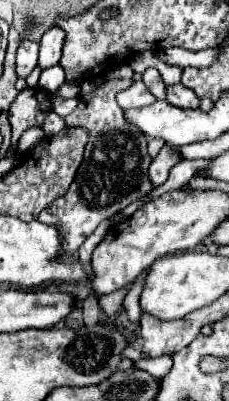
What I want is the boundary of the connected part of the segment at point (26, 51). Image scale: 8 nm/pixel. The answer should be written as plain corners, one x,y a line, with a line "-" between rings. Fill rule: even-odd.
23,41
17,49
17,75
27,77
37,67
37,51
39,43

